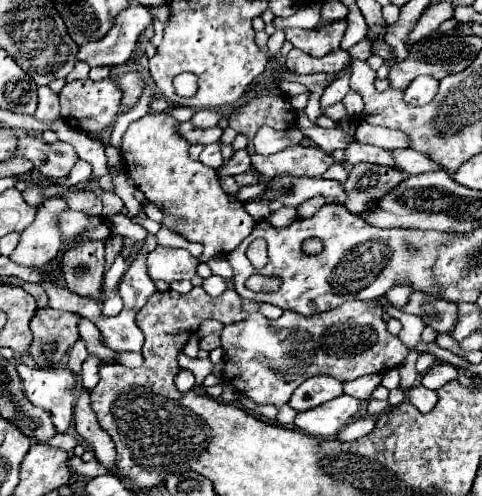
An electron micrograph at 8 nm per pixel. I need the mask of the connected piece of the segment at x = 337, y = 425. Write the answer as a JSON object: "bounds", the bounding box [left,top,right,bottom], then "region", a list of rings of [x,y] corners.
{"bounds":[295,395,359,437],"region":[[[341,395],[337,399],[331,399],[329,403],[323,403],[321,407],[297,413],[295,425],[297,429],[313,437],[333,437],[341,427],[345,427],[351,421],[351,417],[357,415],[359,407],[359,399]]]}

